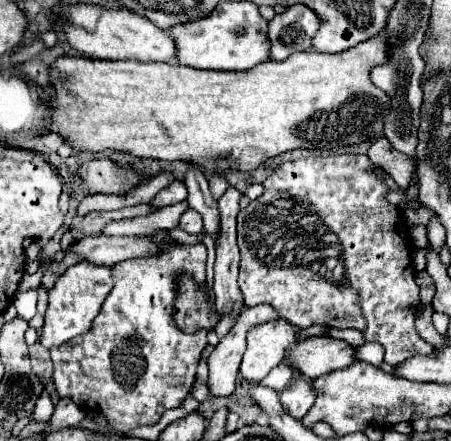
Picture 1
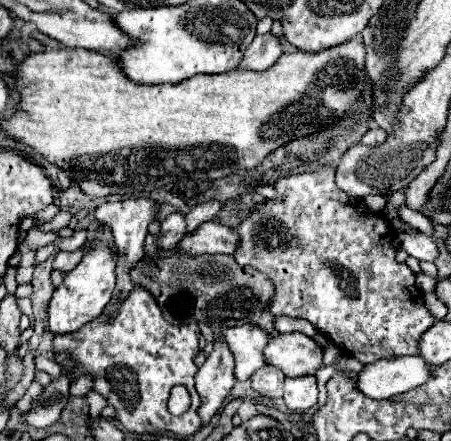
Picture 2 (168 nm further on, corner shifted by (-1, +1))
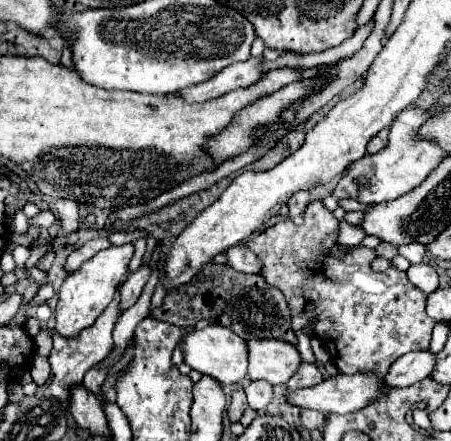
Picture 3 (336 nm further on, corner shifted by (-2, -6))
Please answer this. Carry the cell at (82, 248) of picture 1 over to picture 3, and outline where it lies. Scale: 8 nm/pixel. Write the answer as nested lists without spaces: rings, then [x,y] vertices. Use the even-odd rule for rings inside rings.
[[[245,245],[229,247],[225,251],[225,257],[227,257],[229,267],[233,267],[235,271],[241,271],[241,273],[259,273],[259,263],[257,263],[255,255]]]

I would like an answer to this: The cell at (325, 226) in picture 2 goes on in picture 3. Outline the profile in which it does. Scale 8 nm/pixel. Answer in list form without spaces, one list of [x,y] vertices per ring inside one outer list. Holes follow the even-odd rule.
[[[315,199],[309,203],[301,225],[295,225],[289,219],[279,221],[277,225],[259,233],[255,239],[249,239],[245,247],[257,255],[265,281],[285,293],[287,305],[291,309],[291,327],[295,331],[311,325],[311,331],[327,347],[331,361],[341,373],[351,375],[375,371],[377,375],[385,375],[401,355],[429,347],[435,321],[425,313],[425,295],[409,283],[405,271],[395,267],[383,273],[373,271],[371,263],[379,255],[375,249],[367,249],[363,245],[343,247],[343,255],[335,257],[335,245],[331,245],[327,251],[323,249],[323,241],[331,233],[339,233],[339,221],[335,219],[333,211],[325,207],[323,199]]]

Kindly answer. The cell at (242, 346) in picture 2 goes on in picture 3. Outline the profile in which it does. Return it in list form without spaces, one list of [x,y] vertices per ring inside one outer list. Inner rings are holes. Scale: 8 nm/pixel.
[[[209,325],[201,331],[195,329],[185,337],[183,353],[185,353],[187,365],[201,371],[203,375],[215,377],[223,385],[241,383],[247,377],[247,341],[235,335],[231,329],[225,329],[219,325]]]

